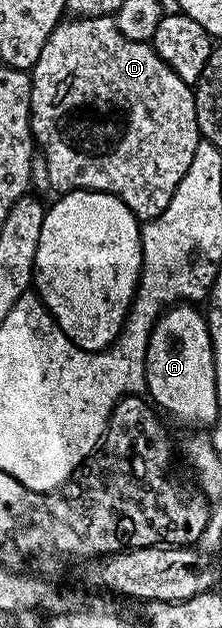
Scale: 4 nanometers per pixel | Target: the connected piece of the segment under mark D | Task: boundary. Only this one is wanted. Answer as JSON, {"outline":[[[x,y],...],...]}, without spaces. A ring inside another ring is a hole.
{"outline":[[[113,16],[69,18],[58,24],[56,30],[47,38],[39,58],[33,63],[31,79],[33,85],[31,86],[29,125],[33,131],[36,147],[47,166],[49,188],[52,191],[55,190],[54,193],[106,192],[119,198],[141,222],[154,220],[156,216],[163,214],[163,210],[167,210],[167,202],[171,202],[183,174],[187,174],[187,166],[191,166],[191,158],[195,158],[195,146],[200,144],[202,139],[197,125],[194,89],[187,82],[183,82],[183,78],[179,78],[179,74],[175,74],[175,70],[171,70],[163,62],[163,58],[159,58],[152,43],[135,42],[131,38],[123,38],[123,34],[119,34],[119,26]]]}

